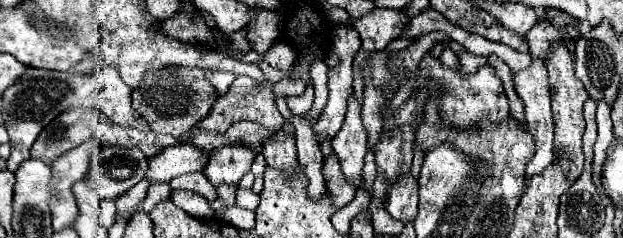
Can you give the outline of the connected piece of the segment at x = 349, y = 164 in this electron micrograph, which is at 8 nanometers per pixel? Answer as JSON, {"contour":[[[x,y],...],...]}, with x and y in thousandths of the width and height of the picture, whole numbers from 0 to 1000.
{"contour":[[[563,412],[554,521],[544,546],[544,571],[535,580],[531,613],[535,613],[535,639],[541,647],[551,739],[563,782],[576,790],[583,664],[589,647],[589,571],[579,521],[579,445],[573,437],[570,412]]]}

